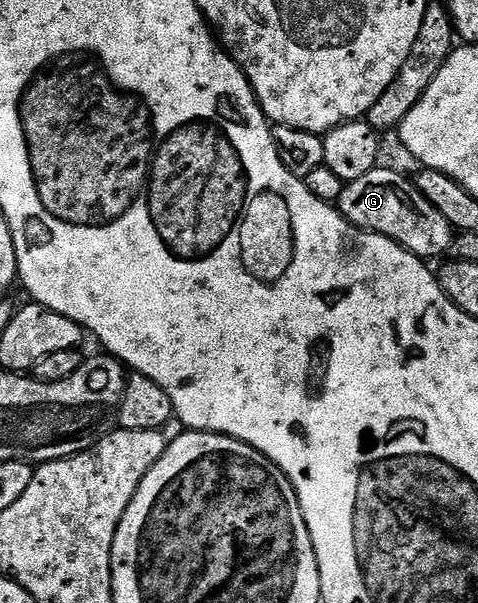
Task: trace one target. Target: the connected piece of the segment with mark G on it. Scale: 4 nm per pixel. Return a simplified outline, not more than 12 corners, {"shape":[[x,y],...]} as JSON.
{"shape":[[377,168],[347,183],[340,215],[419,258],[455,231],[413,179]]}

